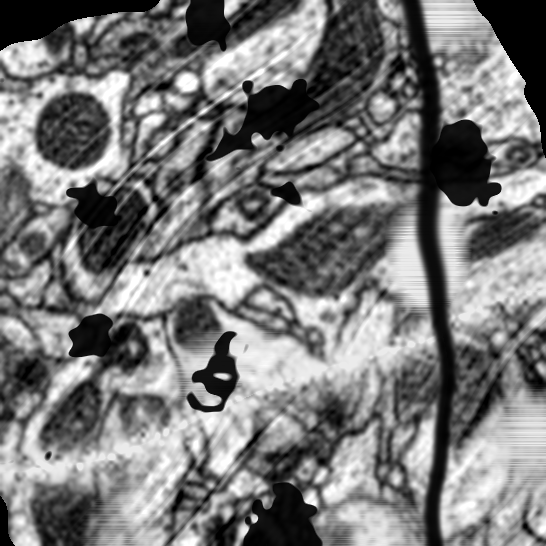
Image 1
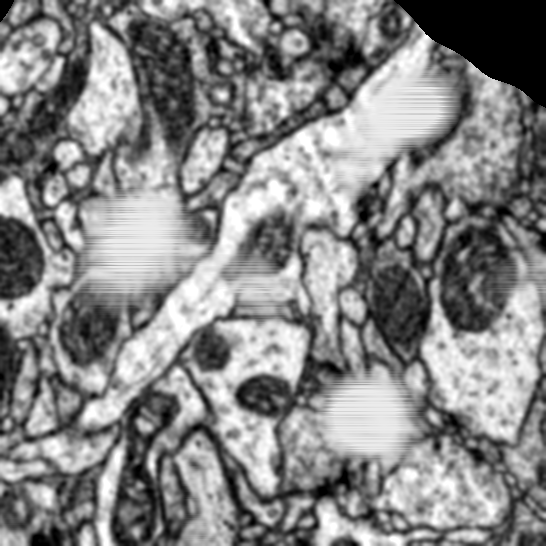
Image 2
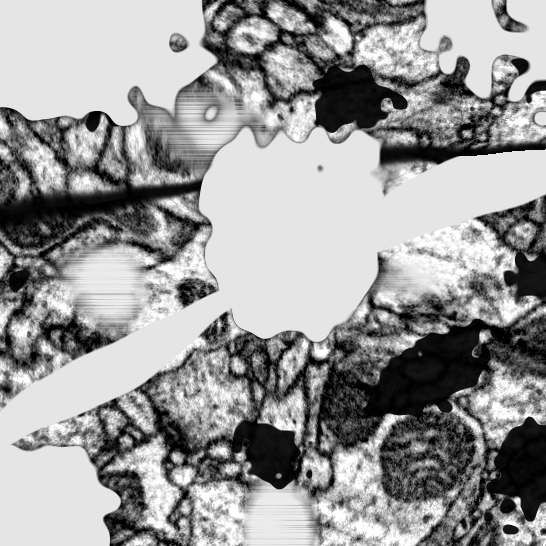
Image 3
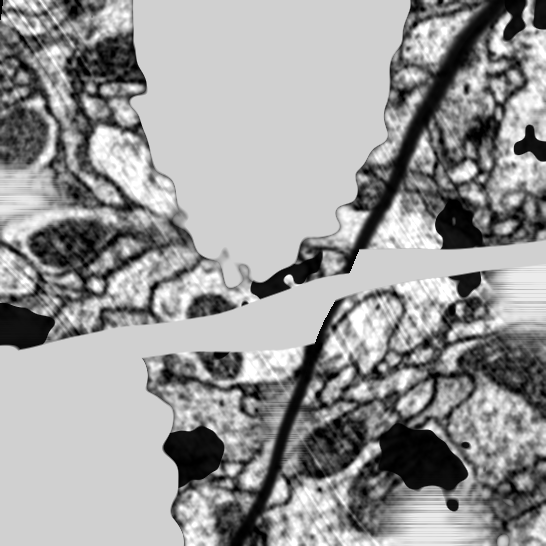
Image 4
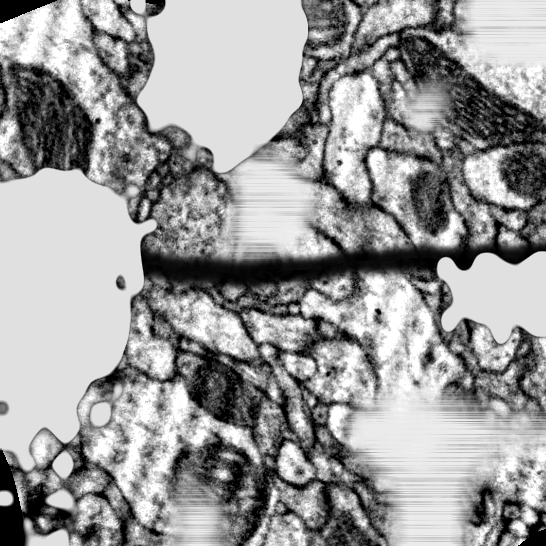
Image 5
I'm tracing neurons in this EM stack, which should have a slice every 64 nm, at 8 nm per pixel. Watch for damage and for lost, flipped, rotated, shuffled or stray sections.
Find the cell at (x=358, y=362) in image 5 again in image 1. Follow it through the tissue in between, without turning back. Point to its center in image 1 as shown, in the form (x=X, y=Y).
(x=371, y=328)

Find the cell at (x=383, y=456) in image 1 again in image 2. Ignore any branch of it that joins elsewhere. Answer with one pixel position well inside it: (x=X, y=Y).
(x=377, y=345)

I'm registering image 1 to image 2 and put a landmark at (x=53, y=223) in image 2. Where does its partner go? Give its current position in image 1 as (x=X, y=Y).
(x=132, y=126)

